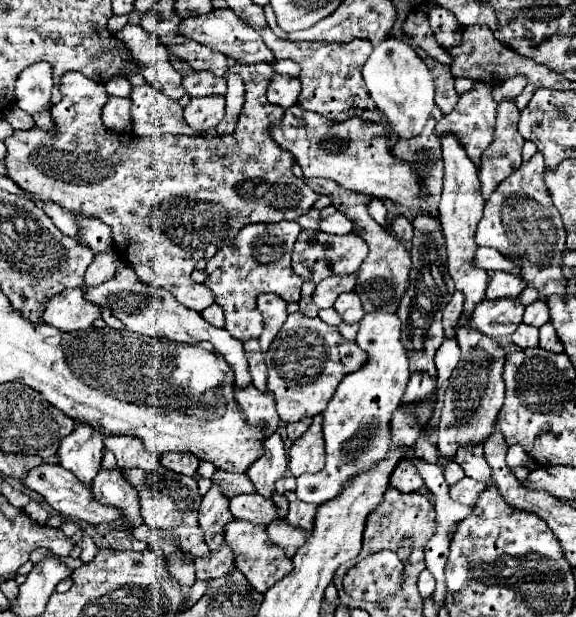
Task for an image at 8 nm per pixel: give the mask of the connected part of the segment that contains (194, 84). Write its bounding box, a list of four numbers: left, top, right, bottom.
[184,73,226,97]

